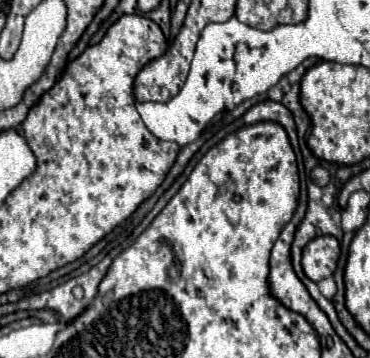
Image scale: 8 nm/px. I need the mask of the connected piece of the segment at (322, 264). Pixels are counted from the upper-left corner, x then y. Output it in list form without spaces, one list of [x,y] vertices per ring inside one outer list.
[[[319,236],[307,244],[303,250],[303,270],[313,280],[319,282],[323,278],[333,276],[337,268],[337,260],[341,254],[341,246],[333,236]]]

